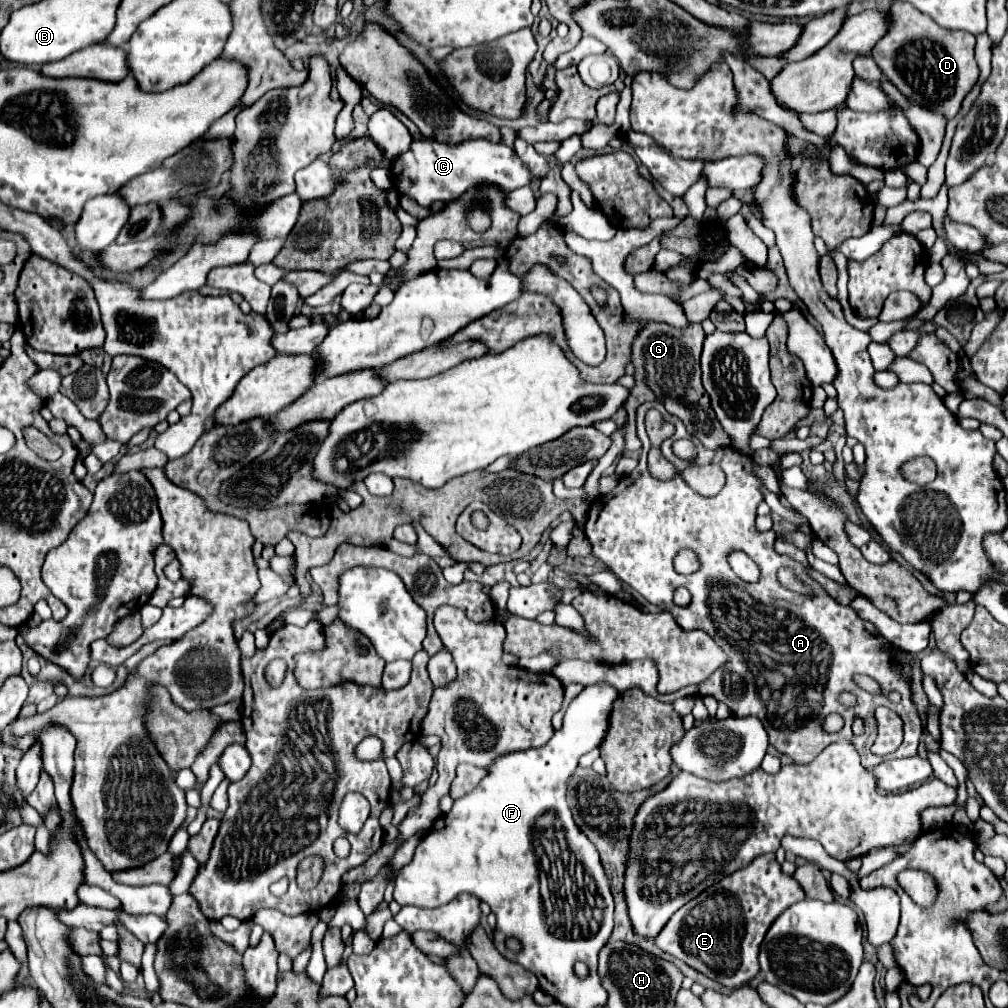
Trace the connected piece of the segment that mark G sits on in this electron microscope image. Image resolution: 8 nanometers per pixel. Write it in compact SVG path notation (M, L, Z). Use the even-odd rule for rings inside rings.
M648 320L642 324L638 336L632 342L632 364L634 364L634 380L636 384L630 388L630 398L626 398L624 408L628 412L628 424L611 434L612 444L608 451L599 458L591 474L588 476L583 488L591 500L600 496L599 479L604 472L613 464L618 454L625 451L640 450L640 440L636 436L636 408L646 400L660 400L664 402L666 410L674 416L678 416L684 426L688 428L690 436L696 436L706 448L724 448L730 444L730 438L726 438L726 432L722 430L712 406L710 398L702 386L702 372L700 372L700 352L704 342L704 330L700 324L688 324L684 328L670 326L666 322L654 322ZM696 384L696 388L692 388ZM632 440L632 444L628 442Z

